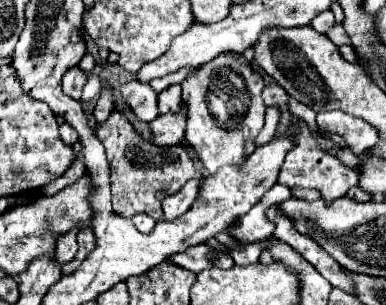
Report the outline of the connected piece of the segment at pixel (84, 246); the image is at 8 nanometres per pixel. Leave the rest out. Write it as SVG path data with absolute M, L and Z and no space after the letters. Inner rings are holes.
M92 228L80 230L80 232L78 232L78 252L76 252L76 258L74 258L72 262L68 262L66 266L62 266L62 272L64 272L64 274L76 272L76 268L84 262L84 258L94 250L94 244L96 244L96 236L94 236Z

